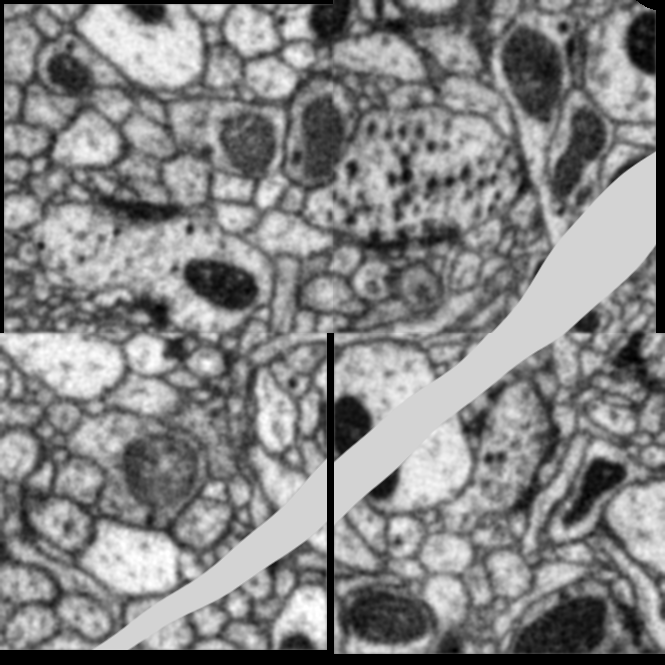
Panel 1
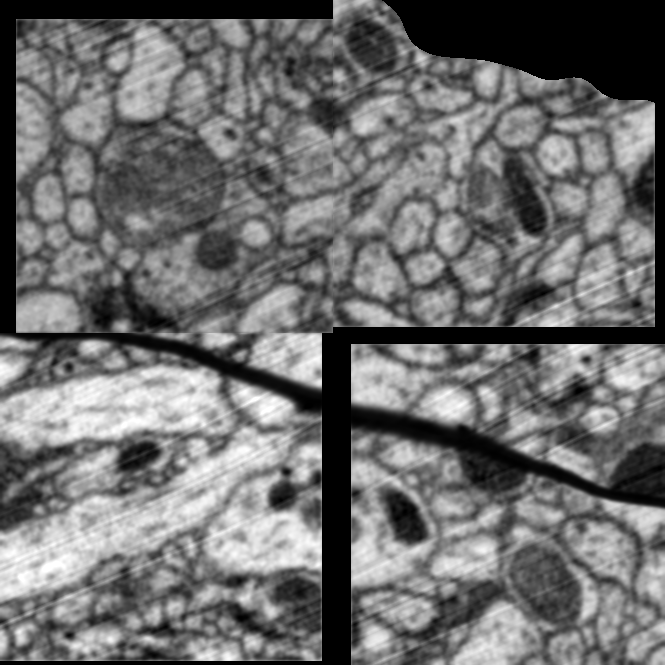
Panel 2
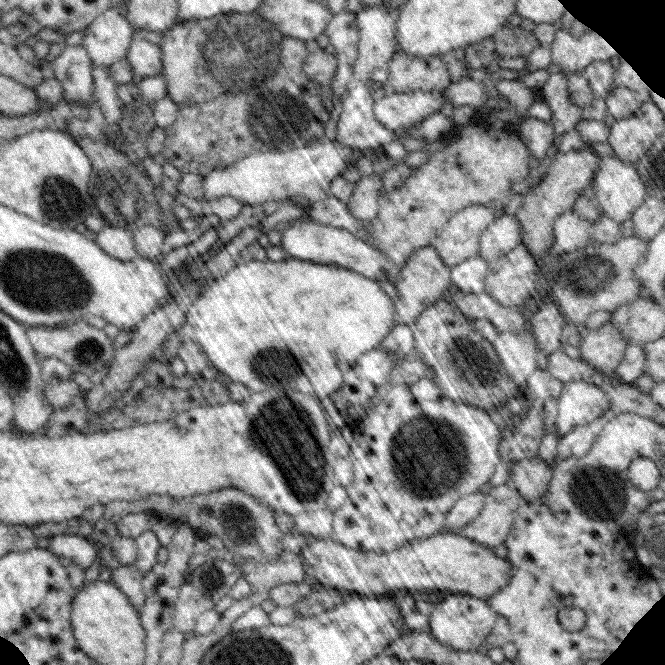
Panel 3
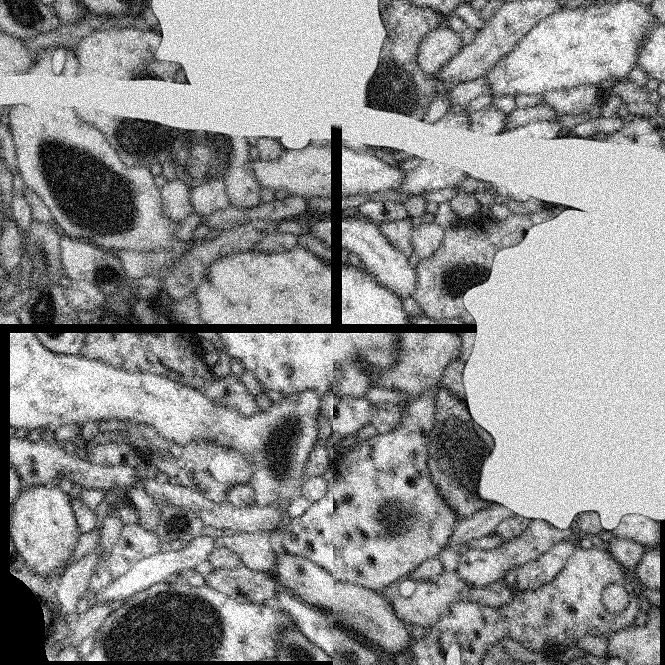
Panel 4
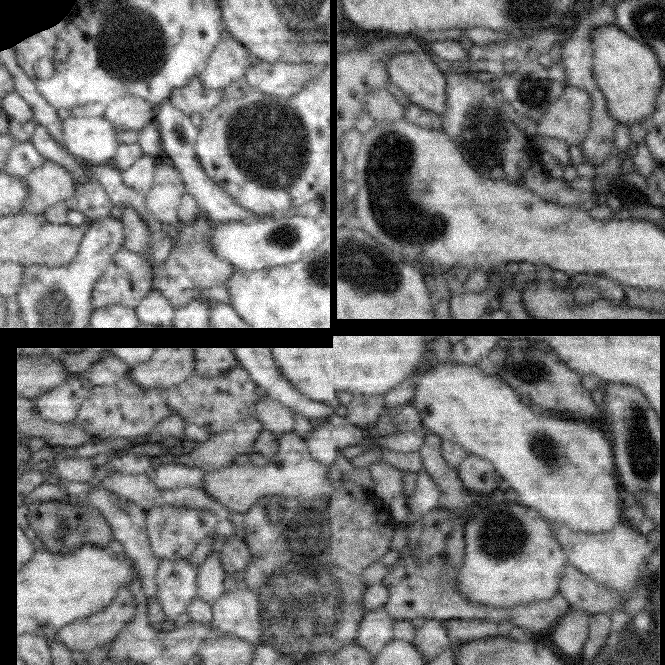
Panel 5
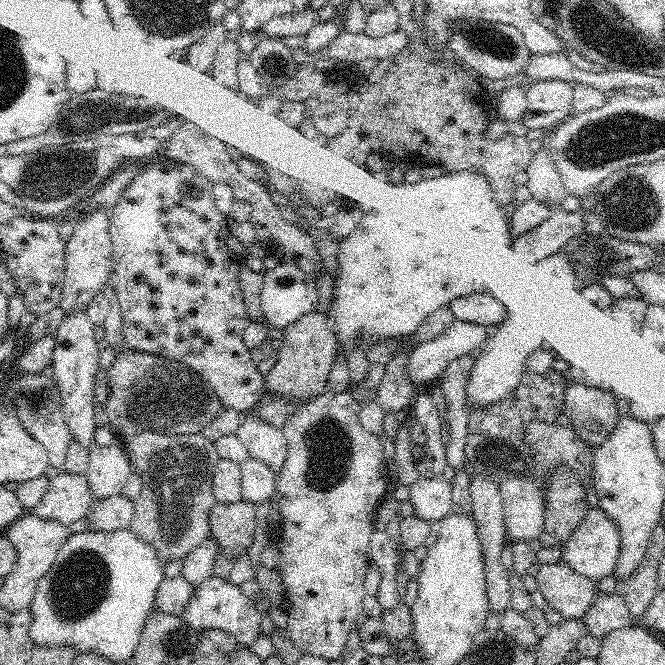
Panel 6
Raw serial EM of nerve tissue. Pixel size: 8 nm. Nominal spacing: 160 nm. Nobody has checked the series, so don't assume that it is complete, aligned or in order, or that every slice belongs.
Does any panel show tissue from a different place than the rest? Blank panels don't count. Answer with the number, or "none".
none

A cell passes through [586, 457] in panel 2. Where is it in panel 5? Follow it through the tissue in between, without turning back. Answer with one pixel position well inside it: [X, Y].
[178, 134]

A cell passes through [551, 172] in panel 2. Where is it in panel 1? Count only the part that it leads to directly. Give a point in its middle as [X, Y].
[92, 141]

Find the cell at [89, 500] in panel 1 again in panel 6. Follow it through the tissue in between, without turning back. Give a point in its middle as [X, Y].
[566, 505]

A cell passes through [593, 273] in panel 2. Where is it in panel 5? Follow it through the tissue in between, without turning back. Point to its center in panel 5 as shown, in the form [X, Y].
[51, 183]

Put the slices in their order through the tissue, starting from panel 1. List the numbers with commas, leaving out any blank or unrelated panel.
1, 6, 4, 3, 5, 2

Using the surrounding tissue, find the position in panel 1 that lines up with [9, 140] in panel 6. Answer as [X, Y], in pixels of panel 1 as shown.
[584, 41]

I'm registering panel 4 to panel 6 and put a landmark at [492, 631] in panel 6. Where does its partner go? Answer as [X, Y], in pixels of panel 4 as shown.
[545, 6]

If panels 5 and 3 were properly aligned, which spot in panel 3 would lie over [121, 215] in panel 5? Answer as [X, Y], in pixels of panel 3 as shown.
[545, 336]

